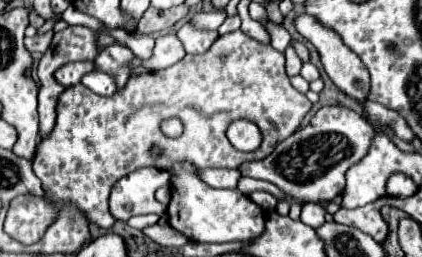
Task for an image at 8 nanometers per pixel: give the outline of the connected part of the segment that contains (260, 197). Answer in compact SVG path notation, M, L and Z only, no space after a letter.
M255 191L250 195L252 201L254 201L259 207L262 207L264 212L275 211L277 205L277 199L266 191Z

